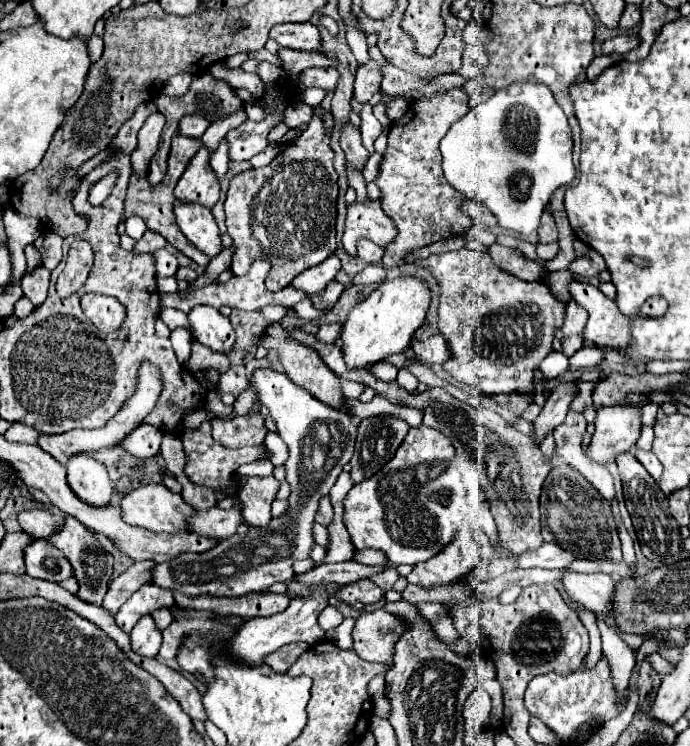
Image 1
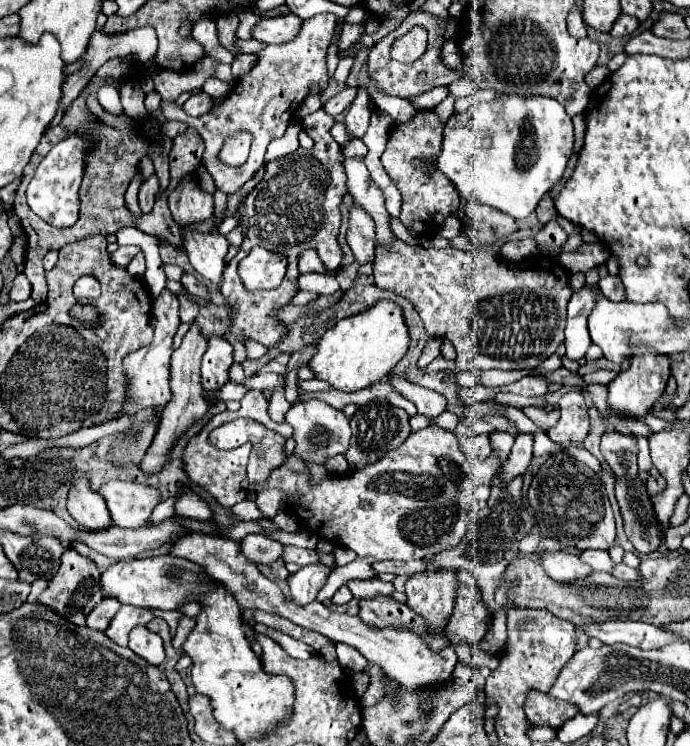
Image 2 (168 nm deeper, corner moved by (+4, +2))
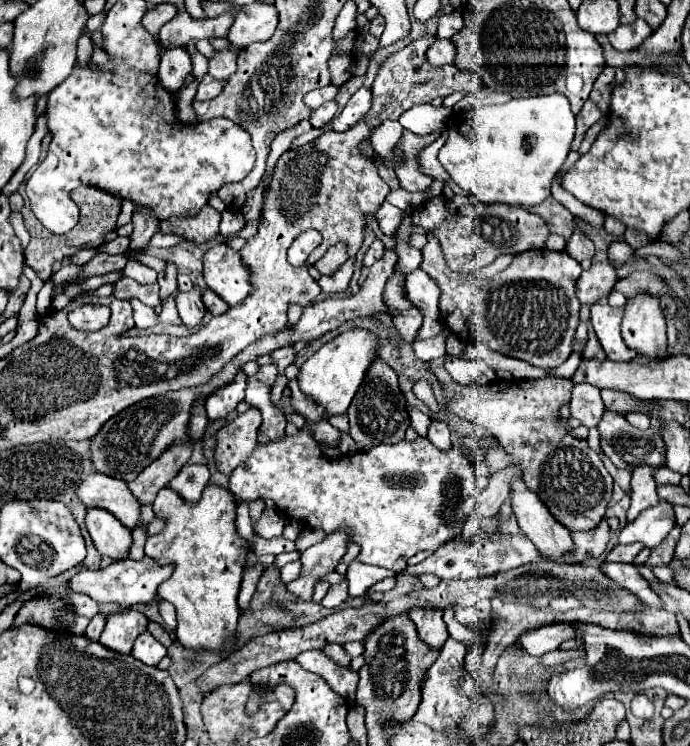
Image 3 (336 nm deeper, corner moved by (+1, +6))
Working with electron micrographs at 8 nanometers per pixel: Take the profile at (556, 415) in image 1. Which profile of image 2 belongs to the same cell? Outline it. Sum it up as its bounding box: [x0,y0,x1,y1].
[494,435,532,485]

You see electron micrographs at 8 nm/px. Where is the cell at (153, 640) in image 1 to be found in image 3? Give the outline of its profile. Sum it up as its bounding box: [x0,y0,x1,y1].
[131,631,167,665]

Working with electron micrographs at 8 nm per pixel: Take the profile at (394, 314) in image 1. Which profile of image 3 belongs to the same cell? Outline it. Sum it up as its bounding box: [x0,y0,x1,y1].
[297,327,381,417]

